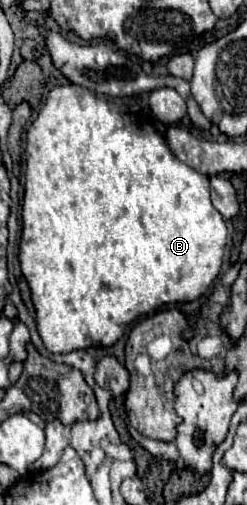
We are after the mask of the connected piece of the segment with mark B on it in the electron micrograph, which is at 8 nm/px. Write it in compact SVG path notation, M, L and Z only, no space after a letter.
M66 84L50 90L44 108L26 130L26 172L24 172L26 184L24 184L24 202L22 202L22 236L20 236L18 260L20 260L22 274L28 280L32 292L40 338L44 346L54 354L66 354L72 350L98 348L98 346L112 346L124 336L124 332L130 326L134 326L146 316L156 314L160 308L198 300L212 286L212 282L218 278L222 270L228 228L222 214L210 202L210 178L180 162L168 148L164 134L160 134L154 124L146 124L144 118L132 122L128 118L134 118L134 114L126 114L126 122L124 122L124 112L112 100L98 98L82 86Z

